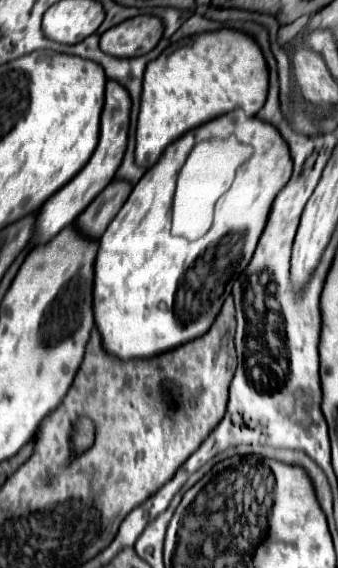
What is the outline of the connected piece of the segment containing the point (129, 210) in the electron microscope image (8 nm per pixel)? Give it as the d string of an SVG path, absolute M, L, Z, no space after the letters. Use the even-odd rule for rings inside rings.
M243 111L221 115L171 143L171 147L163 151L163 159L139 179L125 205L99 239L93 311L103 347L121 359L135 359L159 355L205 335L227 293L231 293L233 281L245 269L241 261L245 257L251 259L271 213L271 205L291 179L291 171L291 153L279 131L263 119L243 115ZM231 133L235 133L241 143L255 145L253 157L239 167L231 189L219 197L215 221L207 235L193 243L183 237L173 237L171 203L175 181L189 151L199 141L211 137L225 139Z

